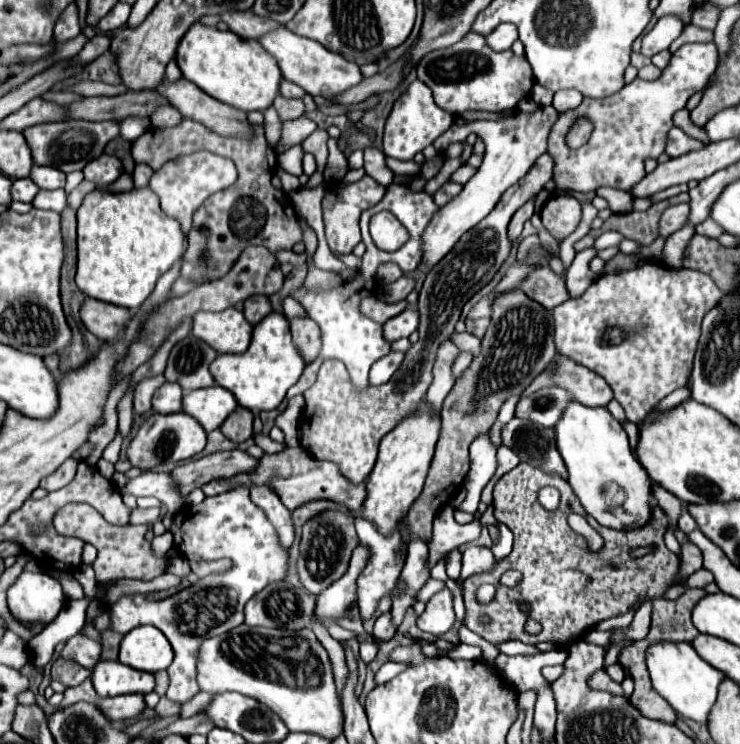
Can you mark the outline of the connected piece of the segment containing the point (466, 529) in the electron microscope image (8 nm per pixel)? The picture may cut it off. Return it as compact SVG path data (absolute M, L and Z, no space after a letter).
M445 507L433 523L433 539L429 543L431 551L429 551L429 565L433 567L447 551L457 549L465 543L471 543L475 539L479 539L481 535L481 521L479 517L475 517L471 523L467 525L459 525L453 519L453 511L451 507Z

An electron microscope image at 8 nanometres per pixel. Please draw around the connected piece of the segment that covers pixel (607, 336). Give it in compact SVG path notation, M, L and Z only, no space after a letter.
M643 263L623 275L601 275L579 299L553 309L557 351L607 379L627 419L637 425L653 405L689 383L703 315L723 299L707 273L665 267Z

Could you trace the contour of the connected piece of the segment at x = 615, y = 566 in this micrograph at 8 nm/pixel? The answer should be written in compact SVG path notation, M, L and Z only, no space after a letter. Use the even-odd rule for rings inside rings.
M519 463L515 469L505 473L495 489L493 489L493 509L495 517L499 523L505 523L511 533L515 535L513 541L513 551L509 557L501 559L497 567L489 573L483 575L473 575L463 583L463 601L465 601L465 627L471 629L473 633L481 635L493 645L505 643L505 641L523 641L529 645L537 645L541 641L551 641L551 643L567 643L573 637L583 637L587 631L591 631L599 621L623 615L639 595L645 599L655 599L653 601L653 617L651 617L651 629L649 635L643 641L635 641L631 647L623 649L619 663L627 669L627 673L635 681L635 691L629 697L629 701L641 711L641 715L675 723L677 715L667 705L667 701L653 689L649 681L649 671L645 665L645 647L655 641L687 641L699 633L695 625L691 623L691 611L695 603L705 595L703 589L687 589L677 601L663 601L661 595L665 589L673 585L673 579L677 577L679 571L679 559L673 555L663 541L663 535L669 527L667 515L661 511L661 507L653 509L653 517L643 529L633 529L633 531L611 531L607 527L599 527L591 515L583 513L583 505L579 499L573 495L571 487L567 481L559 479L559 475L543 475L543 471L531 467L529 463ZM545 485L557 487L561 493L559 507L555 511L543 509L543 505L537 501L539 489ZM569 513L581 513L589 521L589 525L599 531L599 535L605 539L605 547L599 553L589 551L587 541L571 531L567 525L567 515ZM653 545L655 551L641 557L641 559L631 559L629 551L637 547L647 547ZM509 569L517 569L523 573L523 581L507 589L499 583L501 575ZM483 583L493 583L497 587L497 595L489 605L479 605L475 601L475 591ZM527 603L529 611L523 611L521 605ZM481 615L489 615L491 623L481 625L477 619ZM527 619L535 619L541 623L543 631L539 635L527 635L525 633L525 623Z

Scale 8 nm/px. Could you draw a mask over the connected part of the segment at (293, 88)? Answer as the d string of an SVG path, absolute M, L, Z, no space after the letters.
M281 79L279 93L281 93L283 97L303 97L303 95L305 95L305 91L303 91L299 85L295 85L295 83L287 83L285 79Z

